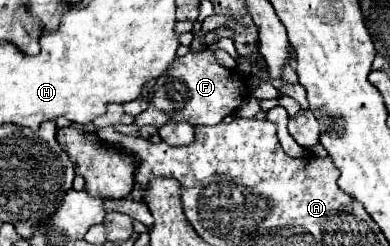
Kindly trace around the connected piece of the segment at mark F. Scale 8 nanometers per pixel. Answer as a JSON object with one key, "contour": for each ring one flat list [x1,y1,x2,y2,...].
{"contour":[[207,48,203,52,189,52,183,58,177,58,171,68,157,78,153,86,153,98,149,108,135,118,137,126,163,126,167,122,189,122,193,126,199,124,219,124,227,114,233,114,243,102,243,84,233,76,231,70,217,64,213,50]]}

